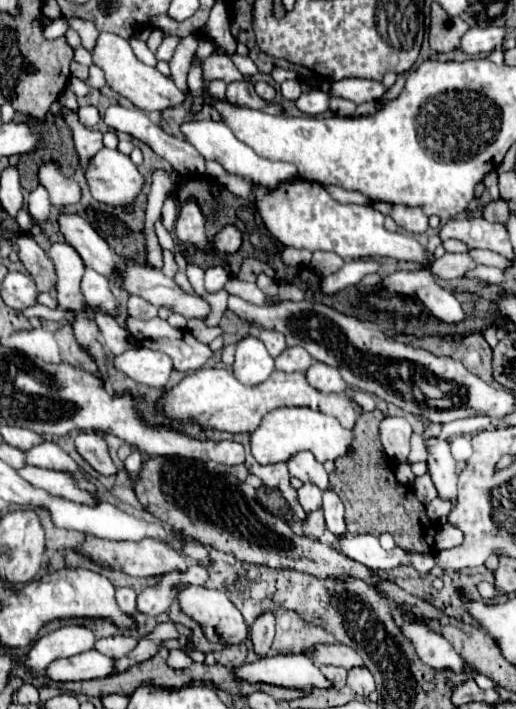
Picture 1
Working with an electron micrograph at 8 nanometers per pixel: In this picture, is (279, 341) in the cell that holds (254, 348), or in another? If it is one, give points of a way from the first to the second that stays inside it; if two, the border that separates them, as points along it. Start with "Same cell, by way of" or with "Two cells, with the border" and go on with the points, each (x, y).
Two cells, with the border (254, 332), (255, 336), (258, 336), (258, 339), (266, 346), (268, 353), (275, 358)

